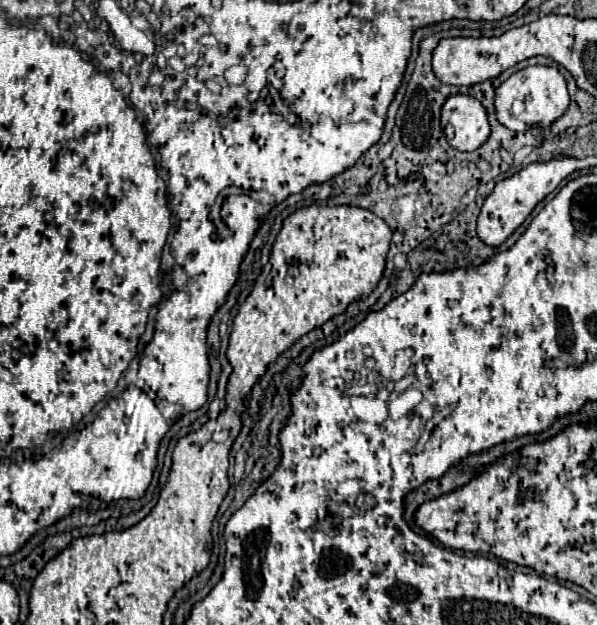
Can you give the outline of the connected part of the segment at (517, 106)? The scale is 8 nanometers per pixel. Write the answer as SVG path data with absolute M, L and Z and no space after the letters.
M529 66L505 80L497 90L495 90L495 110L497 110L497 120L513 130L513 132L525 132L533 126L549 128L555 120L559 120L569 108L569 92L565 78L561 72L553 66Z

